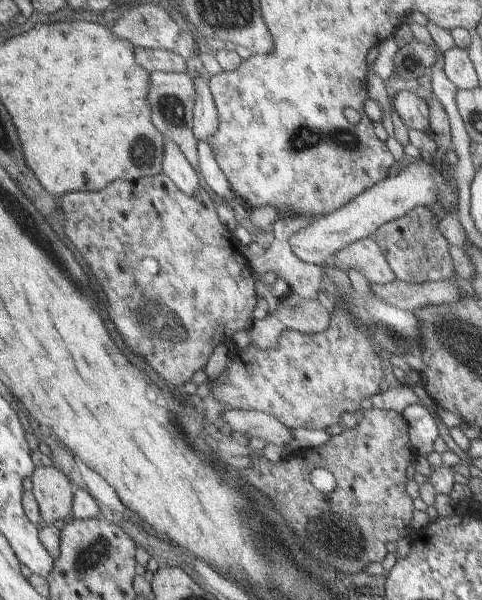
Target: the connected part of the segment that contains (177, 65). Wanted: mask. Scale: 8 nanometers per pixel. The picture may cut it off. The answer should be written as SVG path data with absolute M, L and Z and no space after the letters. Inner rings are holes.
M135 48L135 61L152 73L185 73L183 57L166 49Z

